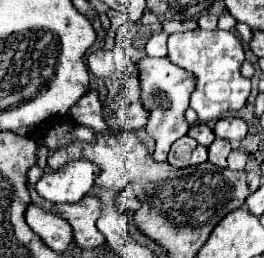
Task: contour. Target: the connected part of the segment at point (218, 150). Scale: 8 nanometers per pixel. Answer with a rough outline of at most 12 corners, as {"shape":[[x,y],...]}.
{"shape":[[216,138],[210,144],[208,160],[220,168],[226,166],[232,146]]}

